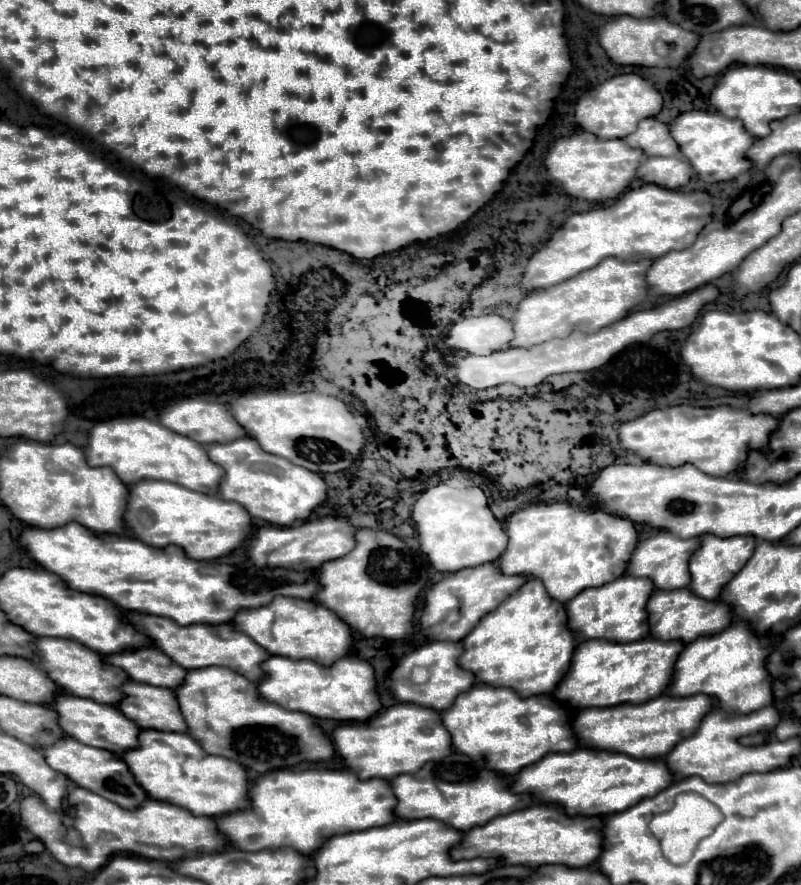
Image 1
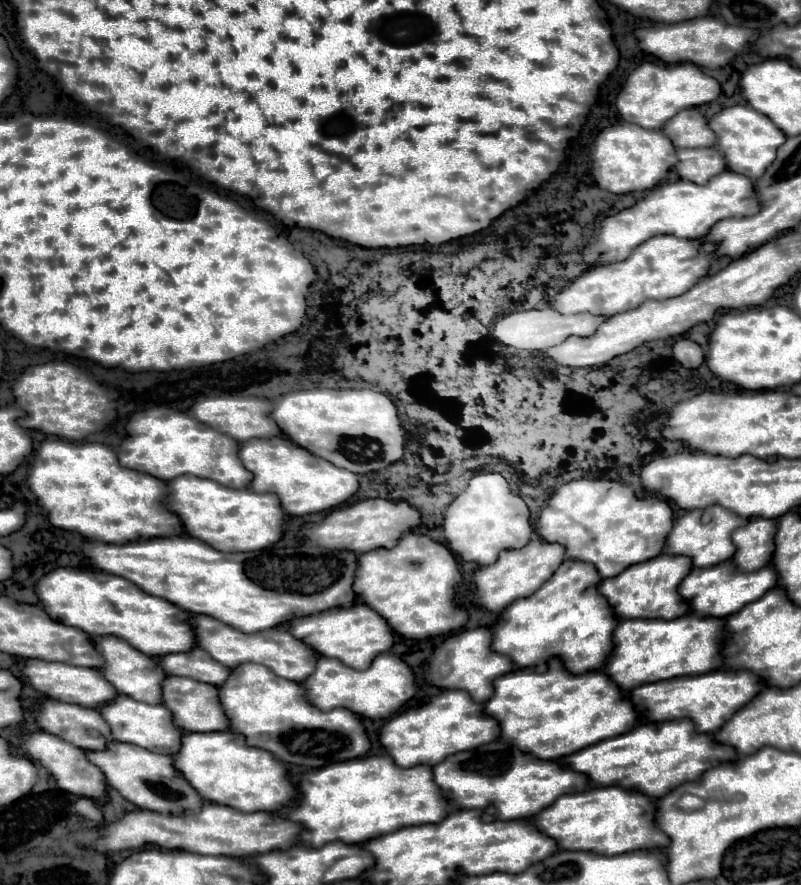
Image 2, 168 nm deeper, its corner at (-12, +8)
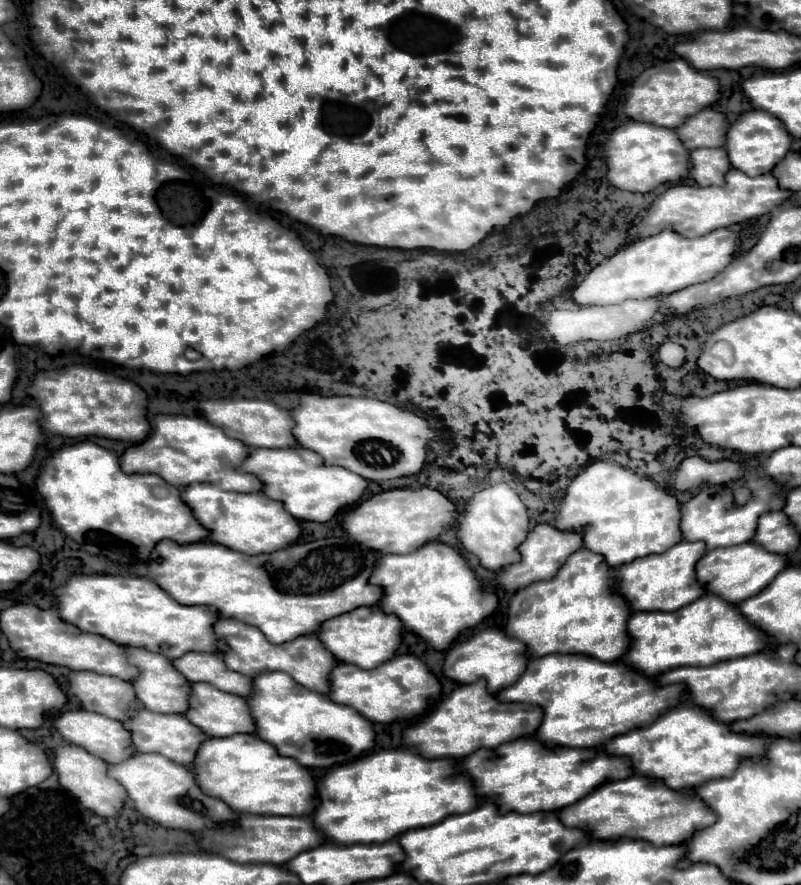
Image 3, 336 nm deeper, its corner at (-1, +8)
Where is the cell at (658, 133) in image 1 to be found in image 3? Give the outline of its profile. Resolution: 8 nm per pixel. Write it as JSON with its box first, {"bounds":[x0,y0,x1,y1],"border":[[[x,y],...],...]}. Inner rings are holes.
{"bounds":[677,108,727,150],"border":[[[711,108],[691,116],[685,124],[677,128],[677,134],[687,150],[697,148],[719,148],[725,144],[727,116]]]}

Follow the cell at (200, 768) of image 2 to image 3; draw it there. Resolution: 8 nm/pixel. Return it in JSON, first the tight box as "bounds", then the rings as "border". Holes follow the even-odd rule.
{"bounds":[193,734,317,816],"border":[[[233,734],[227,738],[209,738],[201,744],[193,766],[197,782],[209,796],[217,796],[239,814],[277,814],[309,816],[315,812],[317,786],[311,772],[289,756],[281,756],[273,744],[255,734]]]}

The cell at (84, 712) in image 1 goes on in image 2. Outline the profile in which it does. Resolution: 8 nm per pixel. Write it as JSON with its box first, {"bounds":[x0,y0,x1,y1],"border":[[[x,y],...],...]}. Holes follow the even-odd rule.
{"bounds":[98,694,182,756],"border":[[[120,694],[120,696],[112,698],[110,702],[106,702],[104,706],[100,706],[98,712],[108,722],[110,730],[112,730],[112,740],[136,744],[136,746],[148,748],[152,752],[164,752],[170,756],[176,754],[180,748],[182,732],[178,728],[172,728],[172,720],[168,720],[168,712],[164,712],[162,704],[146,704],[146,702],[138,702],[130,696]]]}

